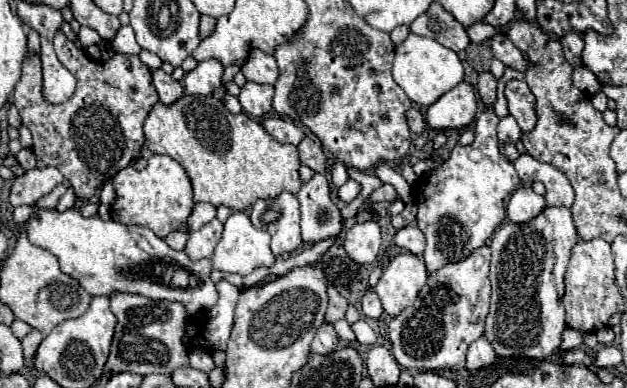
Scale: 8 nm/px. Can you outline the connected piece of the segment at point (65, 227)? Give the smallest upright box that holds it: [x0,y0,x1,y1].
[23,205,217,315]

